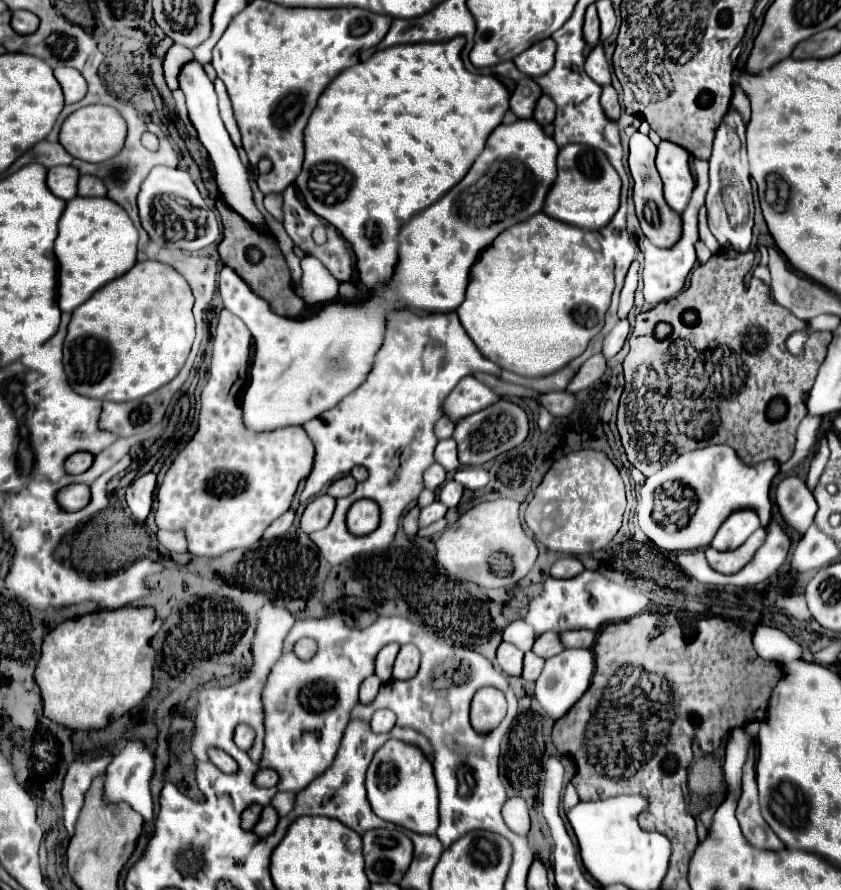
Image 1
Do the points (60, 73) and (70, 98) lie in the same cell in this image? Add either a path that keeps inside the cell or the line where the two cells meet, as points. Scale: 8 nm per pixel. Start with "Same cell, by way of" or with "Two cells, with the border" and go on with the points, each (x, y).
Same cell, by way of (73, 85)

